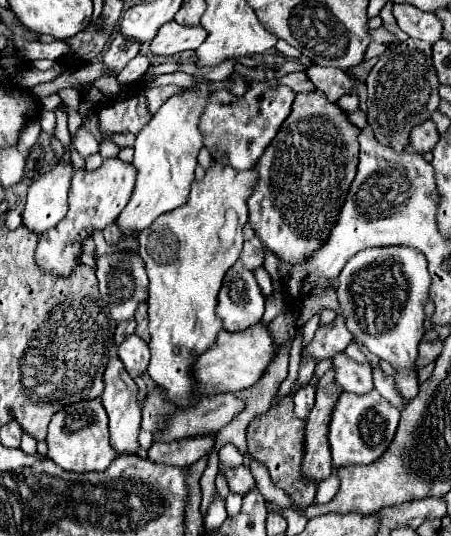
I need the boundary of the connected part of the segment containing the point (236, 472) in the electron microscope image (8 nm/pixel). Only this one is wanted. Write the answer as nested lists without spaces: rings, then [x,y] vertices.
[[[221,465],[221,471],[225,473],[227,477],[227,483],[229,483],[229,489],[231,493],[239,493],[239,495],[245,495],[245,491],[253,491],[257,489],[257,483],[255,483],[255,477],[251,475],[249,467],[241,465],[241,467],[225,467]]]

